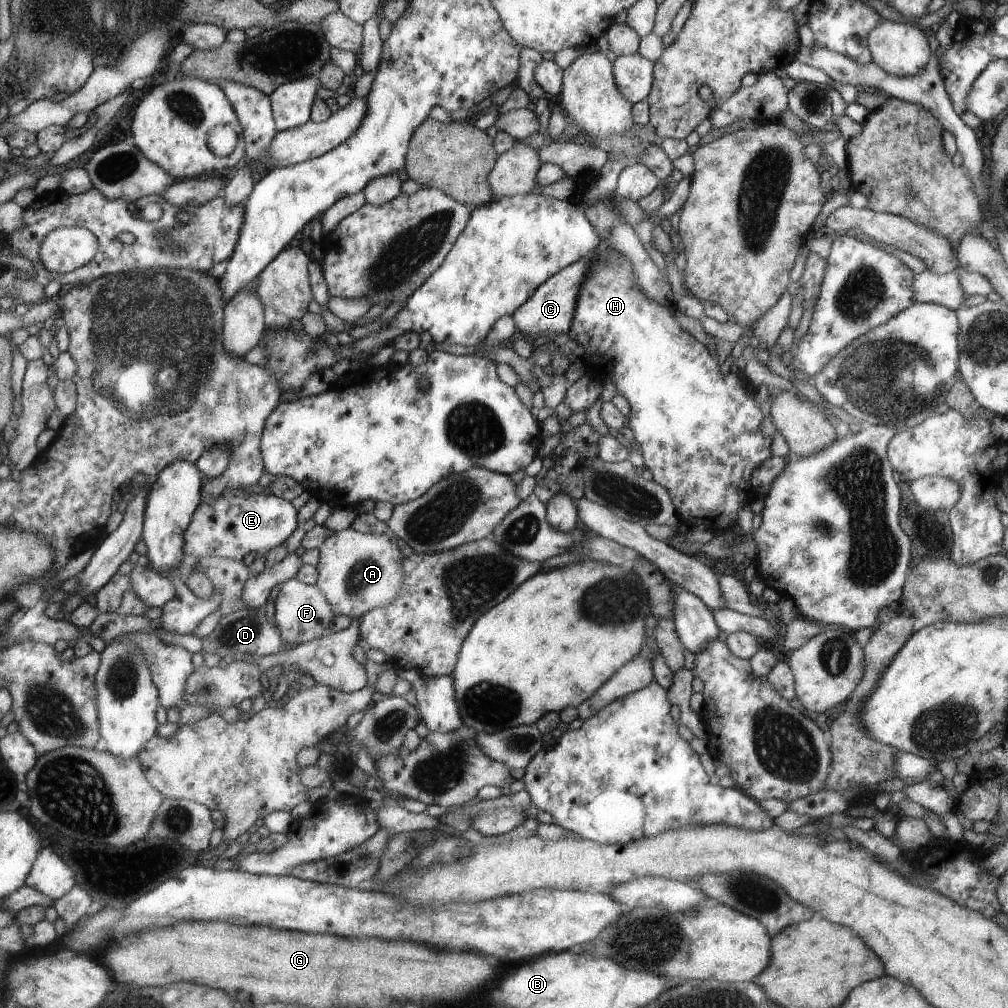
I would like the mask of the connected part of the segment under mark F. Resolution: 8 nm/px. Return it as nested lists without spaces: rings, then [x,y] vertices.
[[[293,578],[284,582],[274,600],[274,617],[279,630],[280,639],[285,645],[312,641],[328,632],[327,624],[335,617],[328,600],[321,590],[313,585],[306,585]]]

